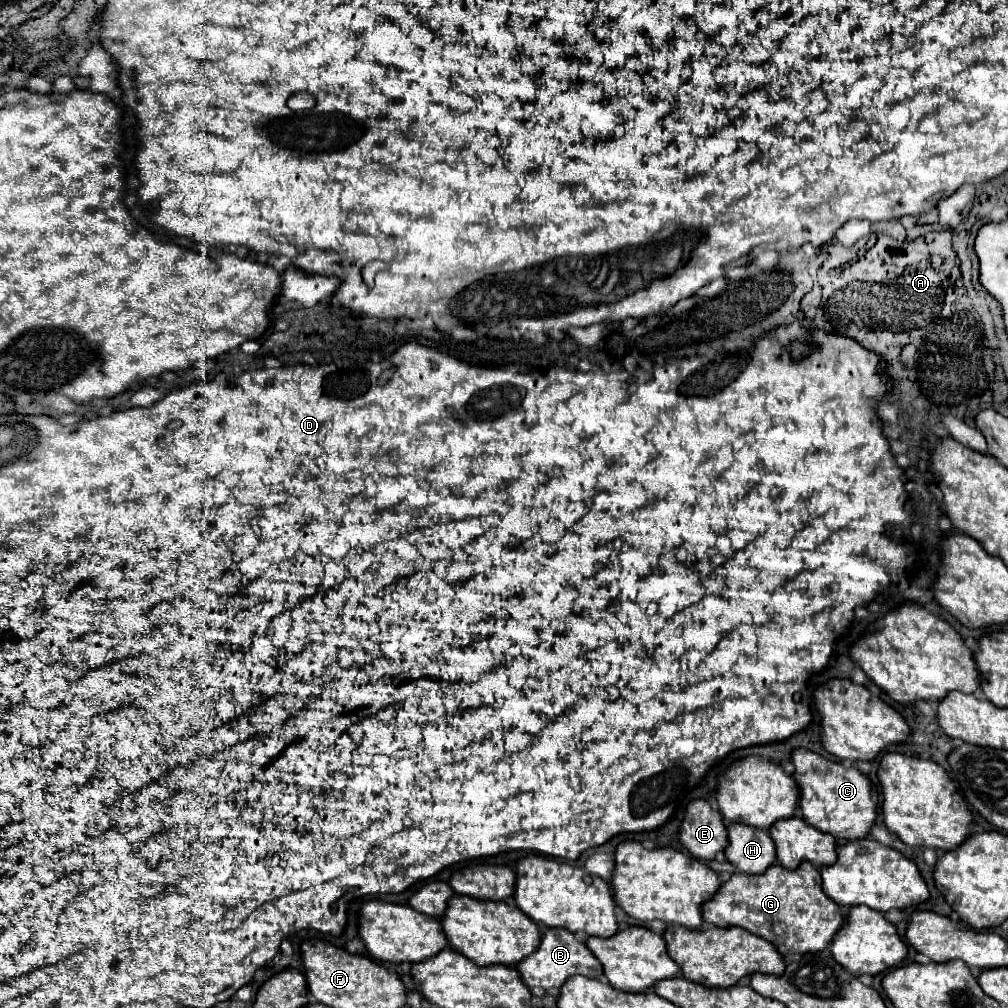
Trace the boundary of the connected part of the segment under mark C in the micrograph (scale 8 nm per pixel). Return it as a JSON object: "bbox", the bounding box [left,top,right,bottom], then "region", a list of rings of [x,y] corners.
{"bbox":[792,750,878,840],"region":[[[796,750],[792,762],[796,766],[794,778],[800,786],[800,814],[808,824],[840,840],[870,836],[870,828],[878,816],[878,802],[872,794],[872,782],[858,768],[830,762],[810,750]]]}

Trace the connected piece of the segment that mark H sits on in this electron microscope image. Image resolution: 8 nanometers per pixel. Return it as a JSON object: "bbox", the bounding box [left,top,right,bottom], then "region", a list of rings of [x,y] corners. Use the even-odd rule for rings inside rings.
{"bbox":[724,824,776,874],"region":[[[730,824],[728,826],[728,840],[730,840],[730,844],[726,846],[724,854],[726,854],[728,862],[732,862],[744,874],[762,874],[766,868],[770,868],[776,862],[776,852],[774,852],[776,846],[766,830],[752,828],[746,824]]]}

